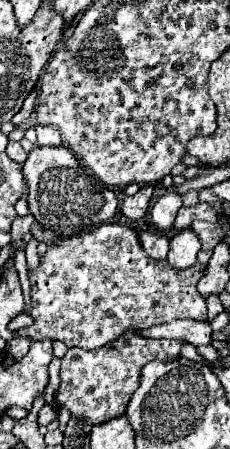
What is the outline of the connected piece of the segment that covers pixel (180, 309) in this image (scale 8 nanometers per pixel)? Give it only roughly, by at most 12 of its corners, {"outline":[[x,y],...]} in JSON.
{"outline":[[122,224],[30,274],[30,340],[100,348],[206,320],[204,266],[154,262]]}

